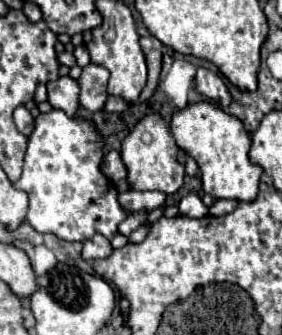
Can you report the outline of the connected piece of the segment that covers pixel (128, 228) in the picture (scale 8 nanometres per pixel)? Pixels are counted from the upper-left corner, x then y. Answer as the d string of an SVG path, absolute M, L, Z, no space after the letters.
M146 210L134 212L134 214L130 214L130 216L122 222L122 226L118 226L118 232L120 232L120 234L130 236L130 234L140 226L140 224L144 224L144 222L146 222L146 218L148 218L148 212L146 212Z

